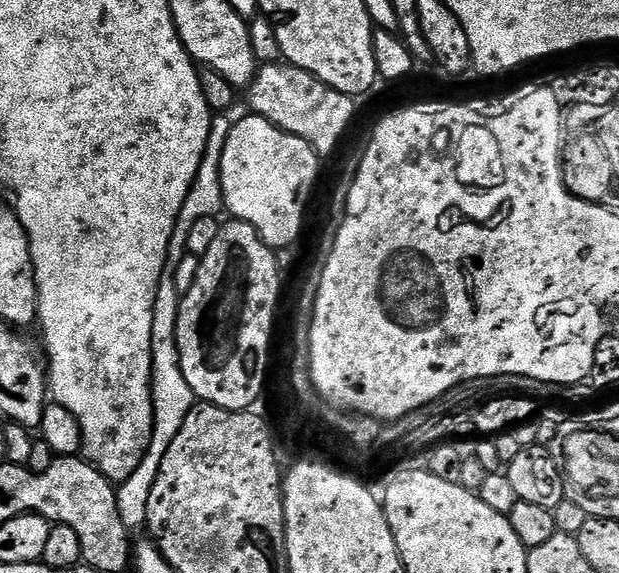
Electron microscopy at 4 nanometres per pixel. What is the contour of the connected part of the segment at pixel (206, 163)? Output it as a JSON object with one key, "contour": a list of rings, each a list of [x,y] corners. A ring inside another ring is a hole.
{"contour":[[[212,124],[209,143],[205,155],[201,159],[201,167],[197,169],[197,179],[193,179],[193,187],[185,199],[185,207],[181,207],[181,215],[177,219],[177,227],[173,231],[173,239],[169,239],[169,251],[165,259],[165,271],[161,271],[161,283],[157,287],[157,299],[153,303],[153,339],[151,340],[151,406],[153,407],[153,431],[149,447],[143,452],[141,463],[129,479],[125,479],[116,488],[117,511],[121,511],[121,519],[127,524],[128,530],[143,529],[147,523],[149,511],[149,491],[153,491],[153,483],[157,483],[157,471],[161,471],[161,459],[165,459],[165,451],[169,451],[169,443],[177,439],[177,431],[185,427],[185,419],[189,411],[197,403],[195,393],[185,383],[185,375],[181,375],[181,359],[177,347],[177,315],[181,294],[177,291],[177,267],[181,267],[181,259],[188,257],[187,244],[189,231],[206,217],[218,218],[224,212],[223,188],[221,187],[221,155],[227,142],[226,124]]]}

